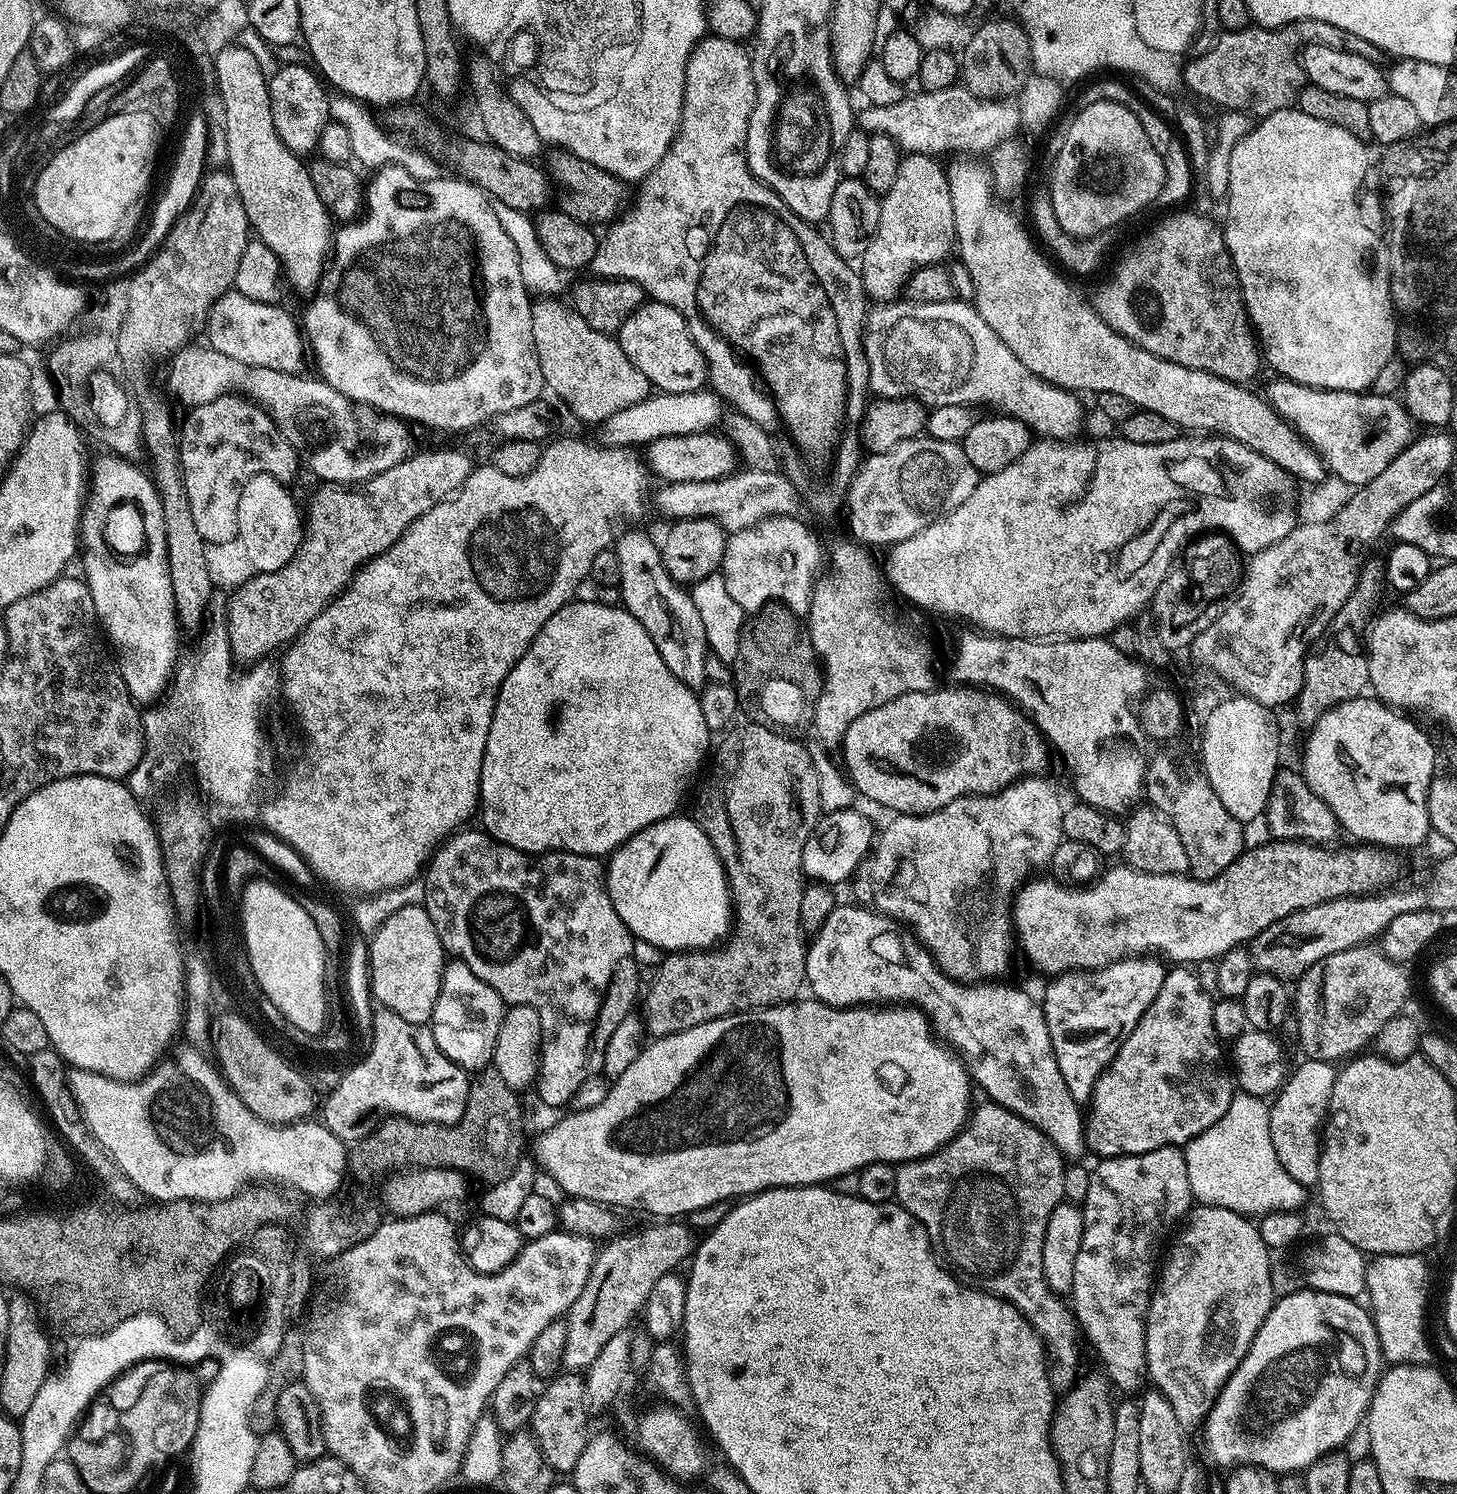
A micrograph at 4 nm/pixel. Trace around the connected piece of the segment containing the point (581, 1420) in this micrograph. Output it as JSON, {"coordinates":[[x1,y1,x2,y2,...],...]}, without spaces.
{"coordinates":[[576,1370,561,1371,560,1375,545,1383,540,1396,531,1407,530,1431,536,1437,546,1462,551,1466,553,1473,571,1474,590,1439,589,1433,584,1433,588,1416,590,1417,590,1409,586,1406,584,1376]]}

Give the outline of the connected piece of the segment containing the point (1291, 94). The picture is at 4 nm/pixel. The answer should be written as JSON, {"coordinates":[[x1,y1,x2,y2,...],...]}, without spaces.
{"coordinates":[[1299,20,1293,24,1284,24,1281,28,1262,28,1253,26,1237,32,1221,31,1211,41,1210,46,1200,57,1189,59,1185,65,1182,77,1183,83,1197,92,1206,100,1213,100,1216,104,1224,104,1225,109,1233,112,1246,112,1253,118,1263,118,1274,114,1283,108,1291,108,1298,100,1298,53,1309,44,1330,46,1334,50,1346,50,1350,54,1358,54,1366,58,1366,62,1383,65,1386,54,1374,42,1366,42,1366,38,1358,38,1358,34,1350,34,1350,30,1342,30,1338,26,1330,26,1330,22,1321,20]]}

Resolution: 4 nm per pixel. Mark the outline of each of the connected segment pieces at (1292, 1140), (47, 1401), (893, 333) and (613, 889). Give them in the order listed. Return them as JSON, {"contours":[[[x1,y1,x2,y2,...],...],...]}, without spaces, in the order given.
{"contours":[[[1305,1060,1292,1074,1289,1073,1273,1099,1275,1102,1271,1103,1270,1140,1274,1145,1274,1154,1286,1174,1300,1185,1312,1188,1319,1183,1322,1133,1337,1069,1329,1061]],[[143,1312,137,1316,126,1318,126,1322,118,1322,109,1332,101,1332,98,1336,85,1336,77,1339,76,1349,64,1368,64,1373,55,1380,45,1380,38,1398,34,1398,34,1412,44,1412,44,1408,68,1408,68,1406,85,1406,98,1391,103,1389,107,1381,120,1374,125,1366,133,1365,133,1360,140,1356,150,1359,163,1356,193,1359,202,1354,202,1350,212,1350,214,1343,205,1334,197,1334,187,1338,175,1336,166,1326,161,1316,152,1312]],[[959,298,946,302,930,302,914,304,911,302,884,302,873,307,878,324,890,324,890,316,906,314,906,320,898,320,896,326,888,332,886,344,886,374,868,374,868,387,877,397,912,397,929,409,937,406,958,406,959,404,990,404,991,409,999,410,1003,415,1013,416,1031,428,1037,437,1049,440,1071,441,1072,436,1080,428,1080,399,1077,393,1058,388,1038,378,1014,354,1010,354,1010,346,986,326,982,314,978,314,971,303]],[[684,814,667,816,665,820,654,822,650,826,646,826,646,830,634,834,627,842,620,845,615,852,611,853,610,859,607,861,606,883,608,885,608,893,610,894,610,902,614,906,614,910,618,910,618,918,622,918,622,922,626,922,626,926,632,931,633,937,637,940,645,939,646,942,653,943,654,946,663,949,665,953,681,950,702,950,715,945,729,933,732,916,731,901,728,880,724,876,724,867,714,850,714,846,710,842,710,838,706,838,706,834,701,830,700,825,696,823,695,819,688,817,687,820]]]}

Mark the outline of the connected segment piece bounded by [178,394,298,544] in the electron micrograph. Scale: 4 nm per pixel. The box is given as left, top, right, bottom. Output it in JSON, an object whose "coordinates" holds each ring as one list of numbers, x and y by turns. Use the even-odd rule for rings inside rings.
{"coordinates":[[239,394,206,402,187,414,178,435,180,465,194,523,205,544,230,542,237,534,234,489,259,472,268,472,278,480,288,482,296,472,296,464,298,468,298,457,268,413]]}

